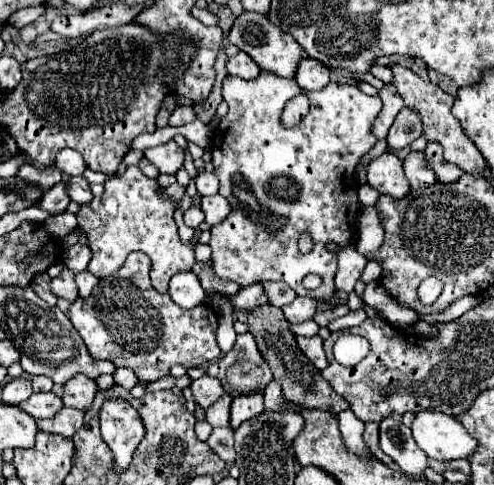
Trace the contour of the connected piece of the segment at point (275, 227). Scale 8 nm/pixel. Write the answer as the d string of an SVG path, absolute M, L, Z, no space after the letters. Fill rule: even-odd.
M260 73L260 75L258 75L256 79L252 79L252 81L246 81L246 79L240 79L240 77L230 77L230 75L224 79L222 97L224 97L224 101L228 103L230 109L228 109L228 115L226 115L224 119L220 119L218 129L214 131L212 147L210 147L210 149L212 149L212 157L214 157L214 173L216 173L216 177L220 179L220 195L226 197L226 199L230 201L232 213L230 213L230 217L226 217L226 221L222 221L222 223L218 223L218 225L214 225L214 227L210 229L212 239L210 239L208 245L210 245L210 249L212 249L212 269L214 269L214 275L216 275L216 277L220 277L220 279L230 279L230 281L238 283L240 287L246 287L246 285L252 285L252 283L262 283L262 281L284 281L284 283L288 283L298 295L302 295L302 297L314 297L314 299L316 299L316 297L330 297L330 295L334 293L336 253L326 251L326 243L328 243L328 241L334 241L336 245L342 247L342 245L346 245L348 241L354 241L354 237L356 237L356 215L358 215L358 211L360 211L360 203L358 203L358 197L356 197L354 169L356 169L360 157L362 157L366 151L370 151L370 149L374 147L374 143L376 143L374 137L370 137L370 125L374 123L376 115L380 113L382 101L380 101L378 95L376 95L376 97L370 97L370 95L362 93L356 85L330 81L330 83L326 85L326 89L314 91L314 93L306 93L306 97L310 99L310 111L308 111L308 115L302 119L300 125L296 125L296 127L292 127L292 129L284 129L282 123L280 123L280 113L282 113L286 101L290 101L292 97L296 97L296 95L300 95L300 93L302 93L302 89L298 89L298 85L296 85L294 79L286 81L286 79L282 79L282 77L274 77L272 73ZM302 231L310 233L312 239L314 239L314 249L312 249L308 255L302 255L302 253L296 249L296 241L298 241L298 235L300 235ZM310 273L320 275L322 283L320 283L318 289L306 289L306 287L304 287L302 281L304 281L304 277L310 275Z

